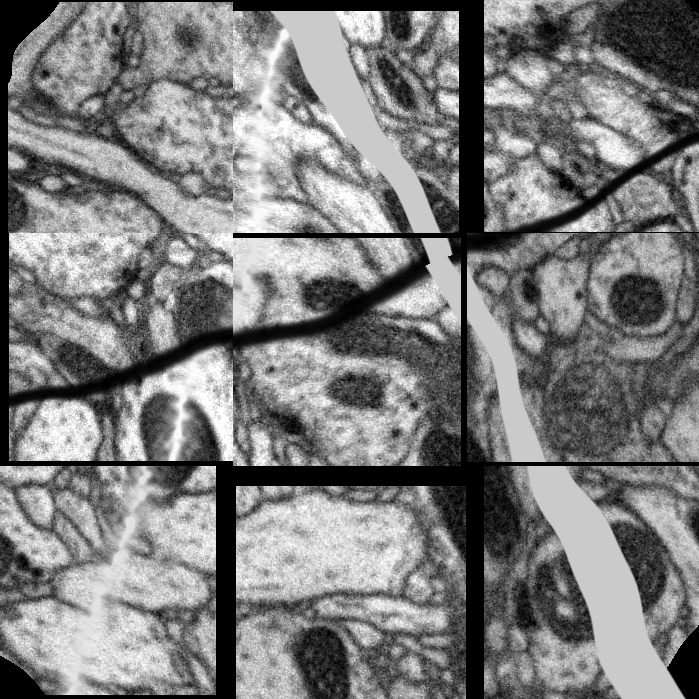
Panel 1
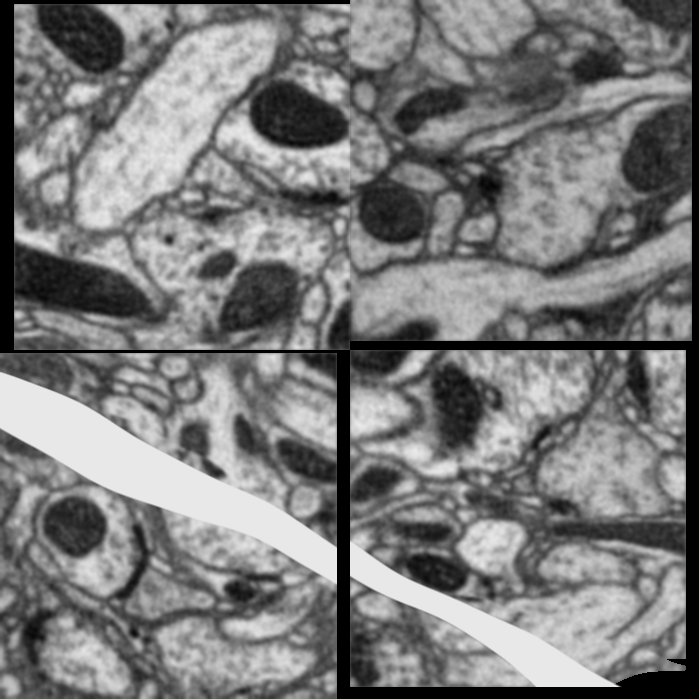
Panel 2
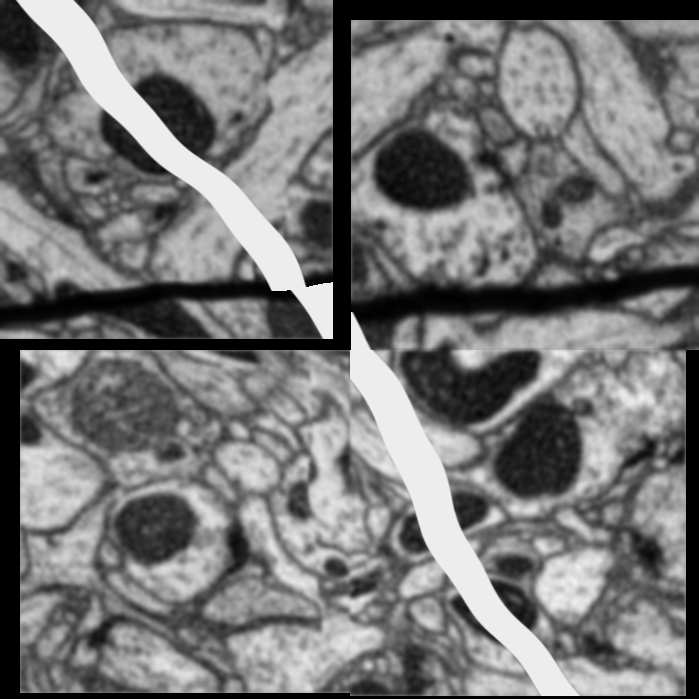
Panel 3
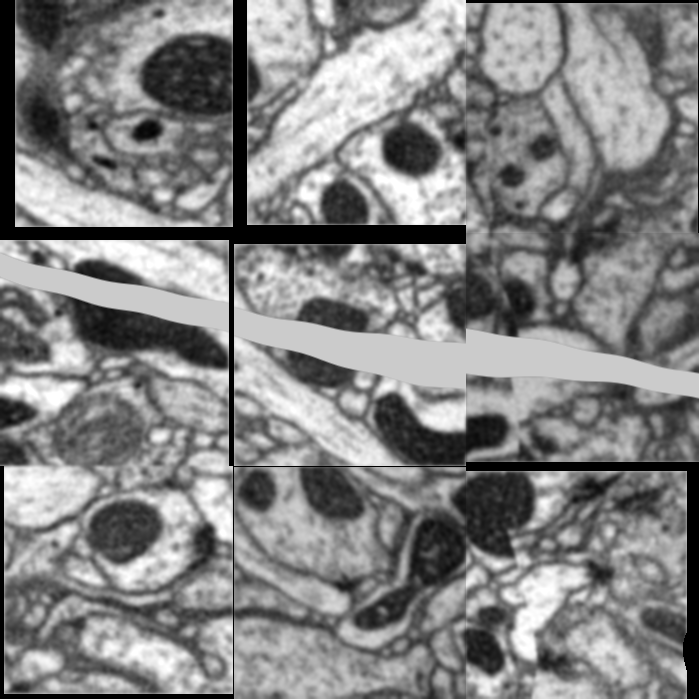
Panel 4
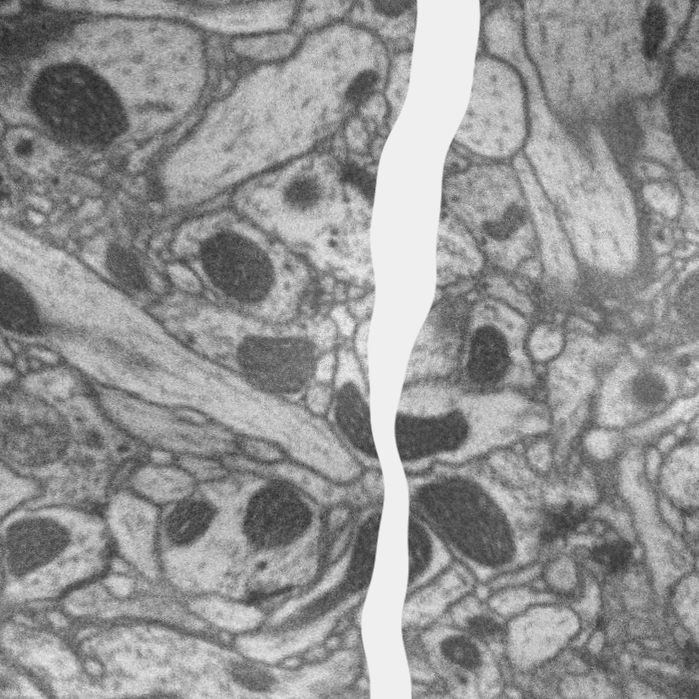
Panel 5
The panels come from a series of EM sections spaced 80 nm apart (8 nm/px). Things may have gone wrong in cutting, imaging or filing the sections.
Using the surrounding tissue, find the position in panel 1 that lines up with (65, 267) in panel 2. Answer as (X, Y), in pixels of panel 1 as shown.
(453, 524)

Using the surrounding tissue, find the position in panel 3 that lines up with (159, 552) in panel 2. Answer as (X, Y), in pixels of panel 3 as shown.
(257, 554)

